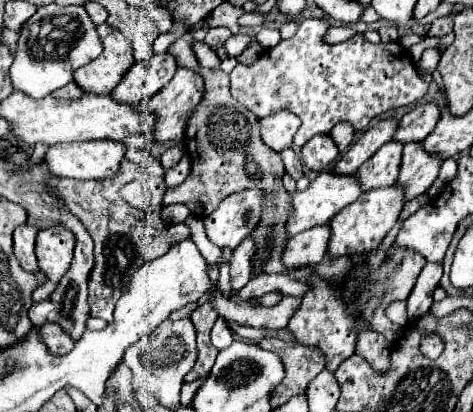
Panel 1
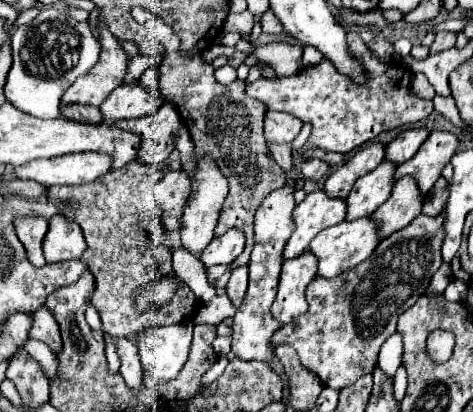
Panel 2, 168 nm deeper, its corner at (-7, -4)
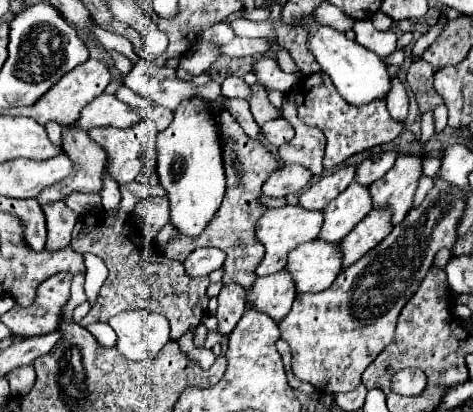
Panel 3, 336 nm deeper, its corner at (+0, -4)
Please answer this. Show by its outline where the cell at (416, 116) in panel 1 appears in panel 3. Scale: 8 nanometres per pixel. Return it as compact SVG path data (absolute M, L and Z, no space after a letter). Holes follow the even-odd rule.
M385 152L385 154L379 154L379 156L367 158L365 162L361 162L357 166L355 180L361 186L371 186L375 180L379 180L381 176L385 176L385 172L395 164L395 158L397 158L395 152Z

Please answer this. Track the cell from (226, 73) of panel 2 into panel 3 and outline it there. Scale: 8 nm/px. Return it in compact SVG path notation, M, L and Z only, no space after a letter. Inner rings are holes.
M227 76L221 84L221 90L227 98L245 98L245 100L251 98L251 88L237 76Z

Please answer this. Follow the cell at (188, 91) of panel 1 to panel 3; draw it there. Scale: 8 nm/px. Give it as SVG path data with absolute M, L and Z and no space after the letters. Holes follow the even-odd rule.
M143 119L131 128L93 128L87 132L107 154L109 176L117 184L129 184L135 180L147 154L155 154L157 130L148 119Z

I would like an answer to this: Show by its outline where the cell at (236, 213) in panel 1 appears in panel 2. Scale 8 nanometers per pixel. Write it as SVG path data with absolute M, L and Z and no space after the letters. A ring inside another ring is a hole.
M228 230L226 234L214 238L206 250L202 252L200 260L204 262L204 266L214 266L214 264L232 264L244 250L244 232L242 230Z

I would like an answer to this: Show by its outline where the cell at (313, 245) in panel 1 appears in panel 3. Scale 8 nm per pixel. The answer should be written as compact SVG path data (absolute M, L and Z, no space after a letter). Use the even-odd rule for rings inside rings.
M281 270L271 276L257 278L247 292L245 304L247 308L255 308L257 312L271 316L275 322L281 322L281 318L285 318L285 314L291 310L295 294L297 292L289 272Z

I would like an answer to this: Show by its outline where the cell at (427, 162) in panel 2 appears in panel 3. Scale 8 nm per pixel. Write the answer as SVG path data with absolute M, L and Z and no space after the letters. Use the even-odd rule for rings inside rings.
M399 156L393 168L369 188L373 208L391 208L391 224L399 224L413 206L413 194L421 176L421 160L417 156Z

